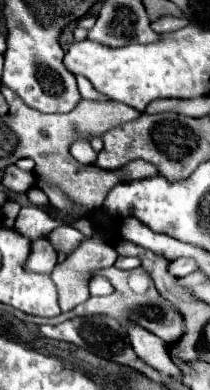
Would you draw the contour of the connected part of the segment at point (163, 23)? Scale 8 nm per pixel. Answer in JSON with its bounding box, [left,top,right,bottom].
[152,16,190,34]

